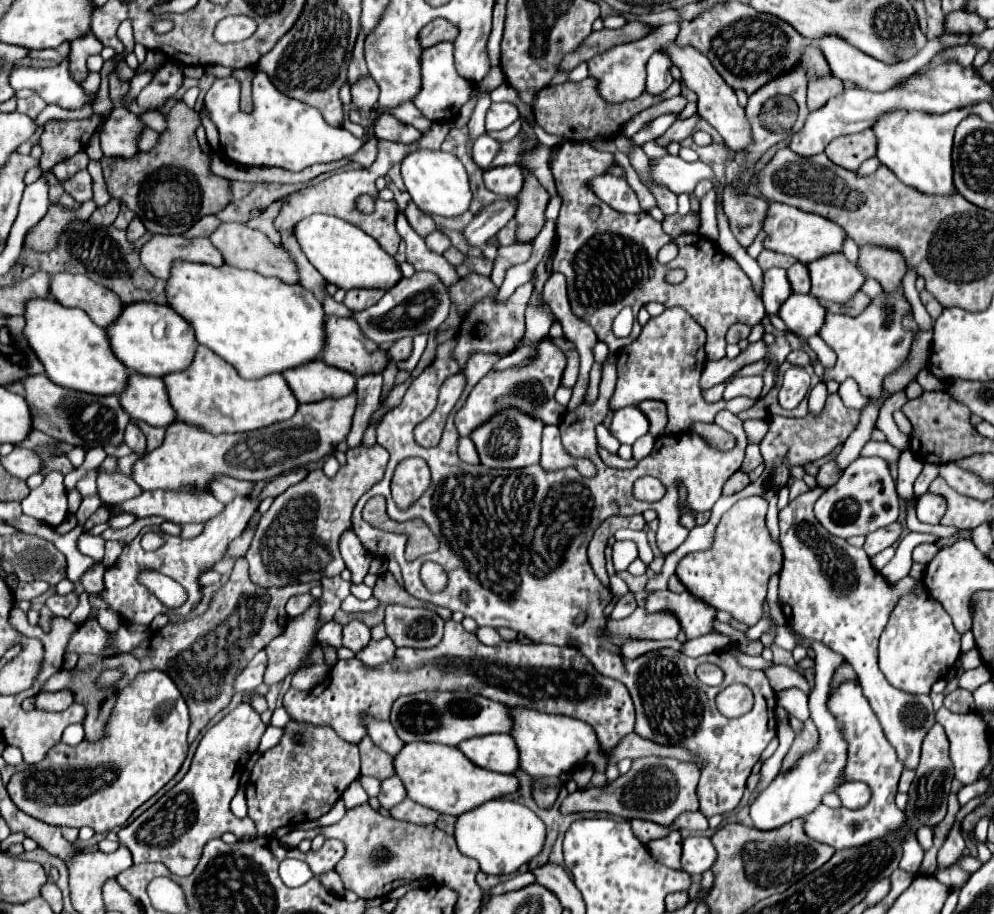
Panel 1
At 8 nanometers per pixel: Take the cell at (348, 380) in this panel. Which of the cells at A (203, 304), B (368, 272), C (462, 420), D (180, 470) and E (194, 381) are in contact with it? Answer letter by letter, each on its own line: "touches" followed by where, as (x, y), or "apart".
A: touches (300, 364)
B: apart
C: apart
D: touches (327, 398)
E: touches (290, 389)

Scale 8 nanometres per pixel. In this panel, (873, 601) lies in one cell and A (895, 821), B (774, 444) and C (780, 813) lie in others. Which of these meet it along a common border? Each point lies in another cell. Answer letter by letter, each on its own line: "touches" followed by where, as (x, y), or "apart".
A: touches (880, 725)
B: touches (779, 526)
C: touches (826, 645)

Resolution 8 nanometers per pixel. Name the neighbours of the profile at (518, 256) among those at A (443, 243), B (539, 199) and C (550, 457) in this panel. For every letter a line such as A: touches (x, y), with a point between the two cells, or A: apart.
A: apart
B: touches (523, 243)
C: apart

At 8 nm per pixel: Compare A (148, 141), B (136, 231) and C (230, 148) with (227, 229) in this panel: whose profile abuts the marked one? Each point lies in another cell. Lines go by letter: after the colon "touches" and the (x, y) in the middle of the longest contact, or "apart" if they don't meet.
A: apart
B: apart
C: apart

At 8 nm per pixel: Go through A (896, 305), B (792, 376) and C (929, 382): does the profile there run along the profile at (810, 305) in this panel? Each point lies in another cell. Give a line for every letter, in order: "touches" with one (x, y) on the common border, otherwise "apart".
A: touches (823, 323)
B: apart
C: apart

